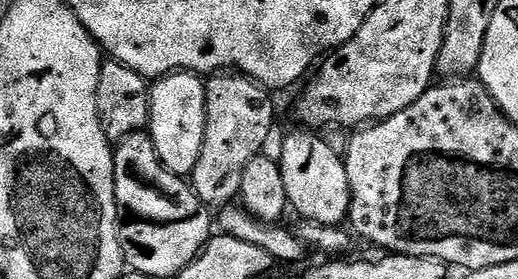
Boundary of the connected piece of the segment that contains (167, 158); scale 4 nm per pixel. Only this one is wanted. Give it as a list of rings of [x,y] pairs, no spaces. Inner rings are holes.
[[[179,71],[158,79],[150,89],[149,138],[161,163],[177,176],[189,176],[200,158],[205,134],[206,85],[196,74]]]

